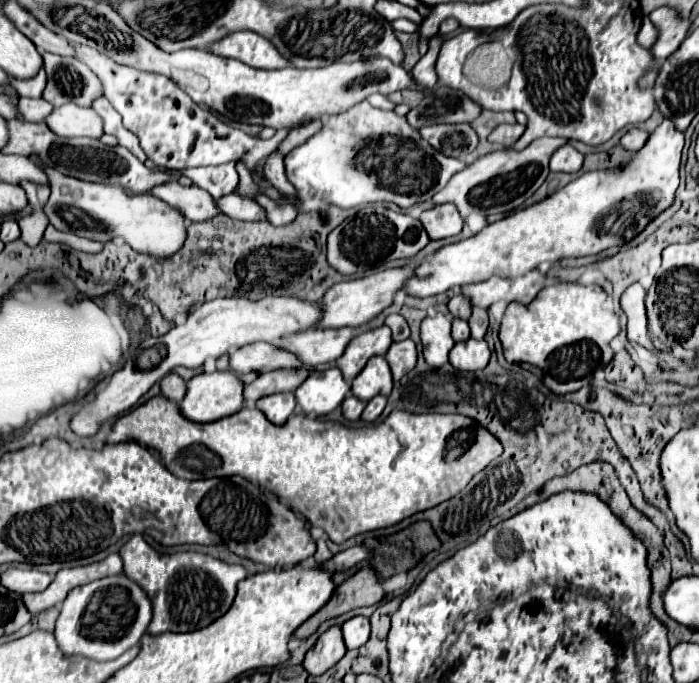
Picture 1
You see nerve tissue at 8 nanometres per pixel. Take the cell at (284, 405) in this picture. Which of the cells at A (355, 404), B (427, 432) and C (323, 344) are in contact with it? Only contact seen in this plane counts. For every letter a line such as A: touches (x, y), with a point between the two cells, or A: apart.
A: apart
B: touches (269, 420)
C: apart

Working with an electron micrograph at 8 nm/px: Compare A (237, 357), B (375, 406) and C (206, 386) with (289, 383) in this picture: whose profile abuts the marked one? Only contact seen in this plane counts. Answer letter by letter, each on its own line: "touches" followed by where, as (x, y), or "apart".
A: touches (283, 367)
B: apart
C: touches (243, 395)

